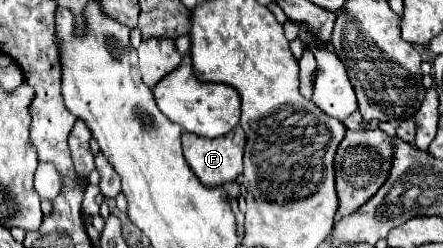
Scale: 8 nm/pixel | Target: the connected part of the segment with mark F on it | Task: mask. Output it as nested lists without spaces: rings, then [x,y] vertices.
[[[240,125],[234,131],[220,135],[220,137],[214,137],[214,139],[190,135],[190,133],[182,135],[182,149],[184,149],[186,163],[192,167],[196,177],[208,187],[218,187],[228,181],[236,181],[236,177],[242,173],[244,143],[246,143],[246,137],[244,137],[244,131]]]

